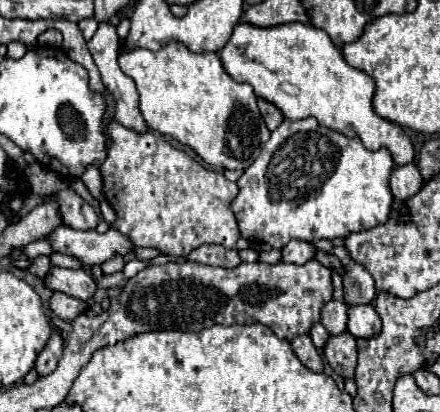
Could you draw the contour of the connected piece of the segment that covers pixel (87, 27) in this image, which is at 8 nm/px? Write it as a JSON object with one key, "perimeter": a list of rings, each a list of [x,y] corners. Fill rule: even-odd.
{"perimeter":[[[93,18],[83,19],[81,22],[79,22],[78,26],[86,41],[89,41],[94,36],[98,28],[97,21]]]}

